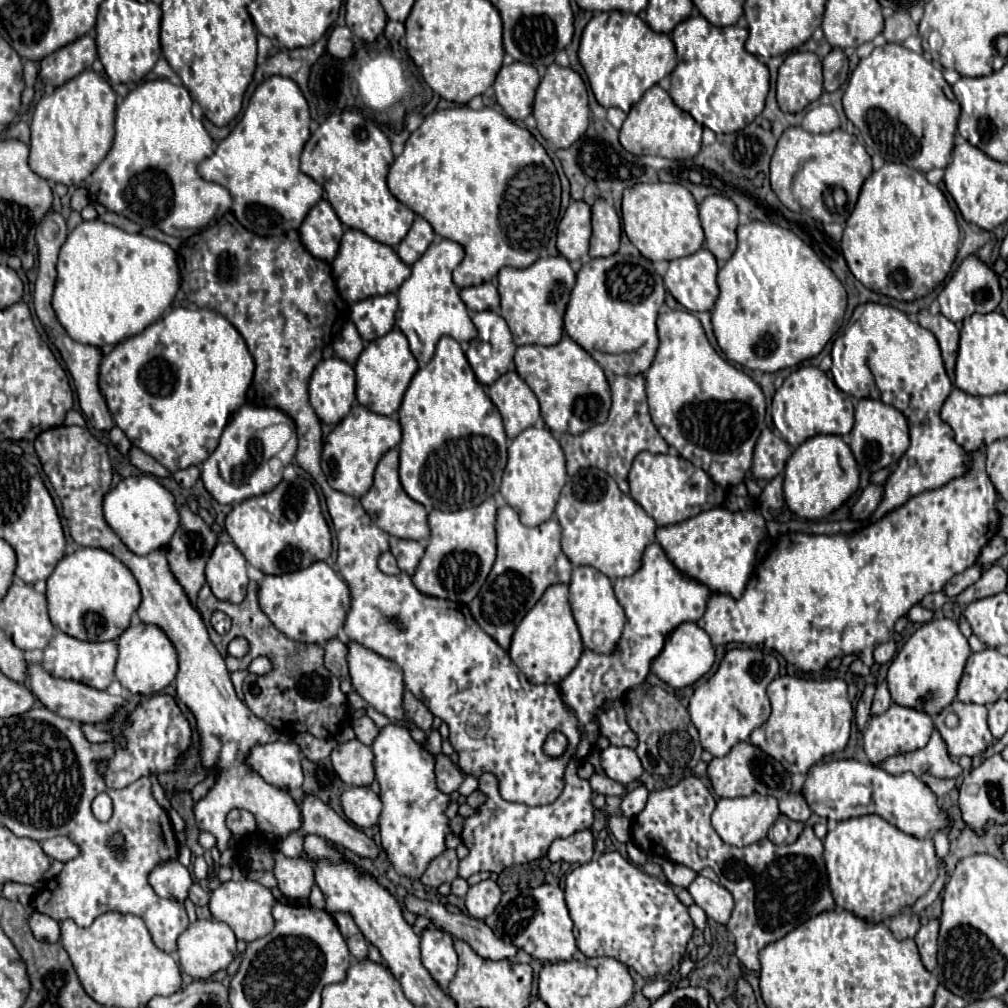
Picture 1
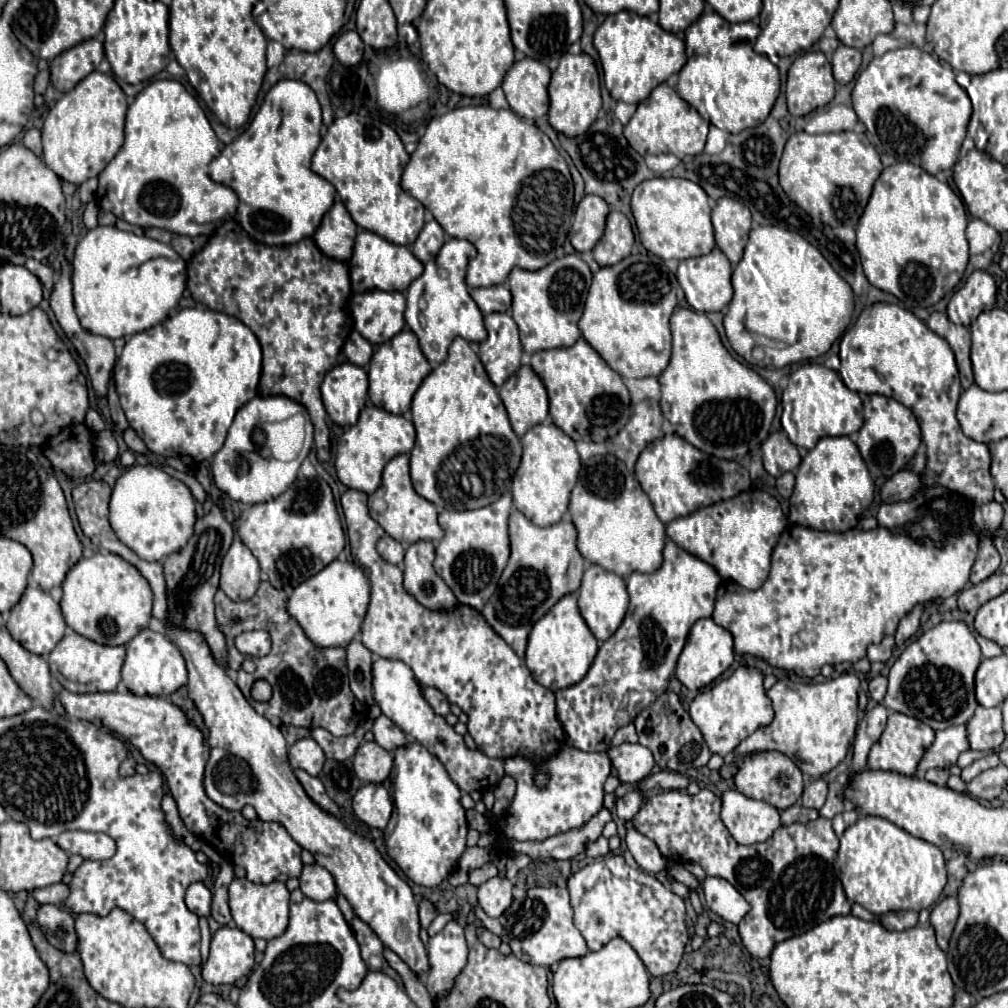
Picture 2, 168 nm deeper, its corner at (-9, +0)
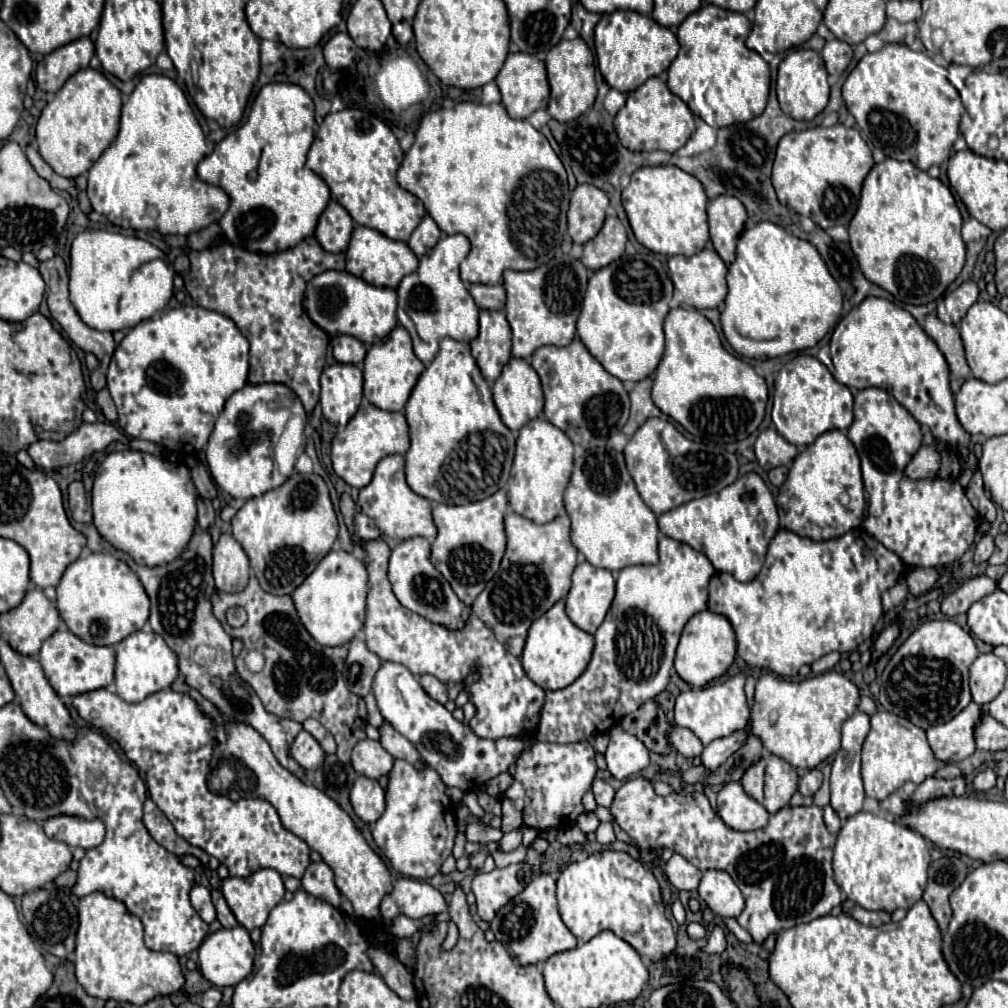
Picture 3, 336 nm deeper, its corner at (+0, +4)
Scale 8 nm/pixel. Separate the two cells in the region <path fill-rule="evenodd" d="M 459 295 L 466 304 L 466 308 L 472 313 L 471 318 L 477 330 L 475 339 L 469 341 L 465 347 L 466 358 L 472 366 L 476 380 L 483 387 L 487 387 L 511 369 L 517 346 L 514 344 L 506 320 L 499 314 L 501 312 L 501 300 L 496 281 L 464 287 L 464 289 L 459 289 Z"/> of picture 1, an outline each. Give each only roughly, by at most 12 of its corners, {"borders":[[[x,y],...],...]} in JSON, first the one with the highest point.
{"borders":[[[496,281],[464,287],[459,295],[471,313],[501,312]],[[473,312],[465,354],[487,387],[511,369],[517,346],[506,320]]]}

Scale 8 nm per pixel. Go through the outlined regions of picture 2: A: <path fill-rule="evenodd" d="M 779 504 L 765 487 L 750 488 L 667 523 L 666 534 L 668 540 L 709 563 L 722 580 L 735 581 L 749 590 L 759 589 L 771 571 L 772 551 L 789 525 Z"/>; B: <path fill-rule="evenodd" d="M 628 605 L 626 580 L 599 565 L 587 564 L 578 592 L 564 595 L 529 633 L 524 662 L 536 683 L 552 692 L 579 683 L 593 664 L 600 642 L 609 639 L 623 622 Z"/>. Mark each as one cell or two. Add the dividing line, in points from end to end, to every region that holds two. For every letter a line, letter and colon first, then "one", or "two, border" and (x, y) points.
A: one
B: two, border (577, 593), (577, 605), (580, 616), (599, 642)

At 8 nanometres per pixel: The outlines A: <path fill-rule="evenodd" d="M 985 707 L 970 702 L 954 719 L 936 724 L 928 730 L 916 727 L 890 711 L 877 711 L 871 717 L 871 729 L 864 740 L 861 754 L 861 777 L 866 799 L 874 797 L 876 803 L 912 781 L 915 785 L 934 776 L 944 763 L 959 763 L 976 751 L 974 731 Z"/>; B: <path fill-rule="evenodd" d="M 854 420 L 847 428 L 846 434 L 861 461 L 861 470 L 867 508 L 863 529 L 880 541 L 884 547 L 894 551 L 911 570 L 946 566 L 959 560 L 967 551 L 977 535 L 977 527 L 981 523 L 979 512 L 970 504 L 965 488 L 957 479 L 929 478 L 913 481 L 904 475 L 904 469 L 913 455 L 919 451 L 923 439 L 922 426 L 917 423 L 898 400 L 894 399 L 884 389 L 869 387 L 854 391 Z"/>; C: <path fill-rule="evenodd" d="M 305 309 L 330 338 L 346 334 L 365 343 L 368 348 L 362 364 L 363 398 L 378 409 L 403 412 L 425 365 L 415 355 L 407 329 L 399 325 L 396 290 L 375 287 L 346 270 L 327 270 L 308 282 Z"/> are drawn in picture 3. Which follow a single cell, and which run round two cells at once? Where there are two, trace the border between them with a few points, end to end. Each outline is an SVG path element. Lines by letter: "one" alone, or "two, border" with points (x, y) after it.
A: two, border (927, 730), (927, 743), (933, 756), (942, 764)
B: one
C: two, border (398, 323), (386, 336), (368, 347)

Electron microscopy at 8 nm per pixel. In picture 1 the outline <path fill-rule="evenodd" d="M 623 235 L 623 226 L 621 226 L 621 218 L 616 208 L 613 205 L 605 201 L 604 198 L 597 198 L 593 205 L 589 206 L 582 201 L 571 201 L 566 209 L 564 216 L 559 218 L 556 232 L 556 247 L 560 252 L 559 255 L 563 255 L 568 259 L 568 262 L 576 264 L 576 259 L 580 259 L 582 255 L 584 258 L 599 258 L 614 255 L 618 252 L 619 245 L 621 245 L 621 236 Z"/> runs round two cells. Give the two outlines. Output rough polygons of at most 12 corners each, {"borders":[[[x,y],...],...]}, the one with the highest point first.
{"borders":[[[604,198],[591,205],[588,258],[618,252],[621,218]],[[572,200],[557,225],[559,255],[588,257],[591,206]]]}

